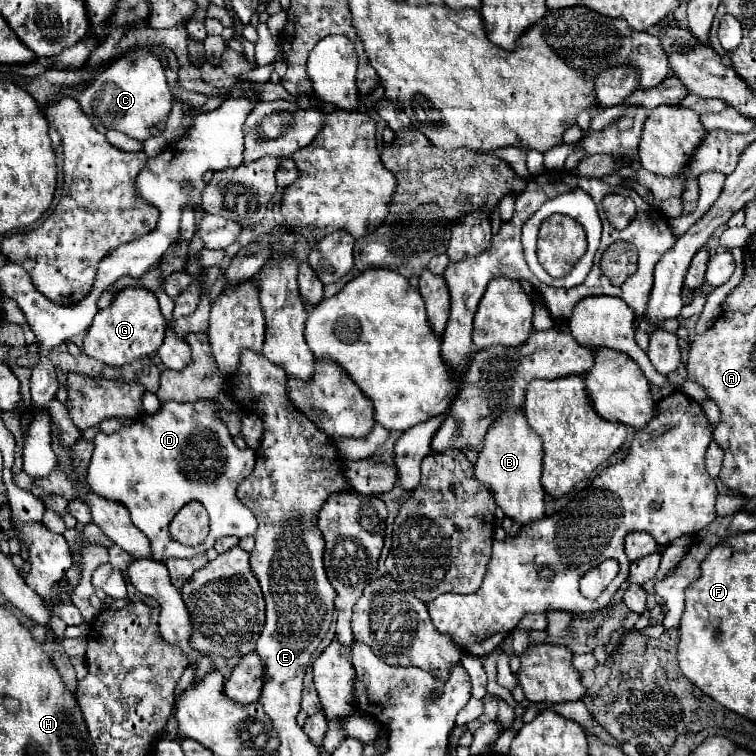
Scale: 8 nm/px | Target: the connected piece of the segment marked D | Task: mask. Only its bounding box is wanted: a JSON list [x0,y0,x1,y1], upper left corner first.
[86,389,256,561]

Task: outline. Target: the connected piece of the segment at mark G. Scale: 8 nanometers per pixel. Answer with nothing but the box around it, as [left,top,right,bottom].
[82,287,166,367]

